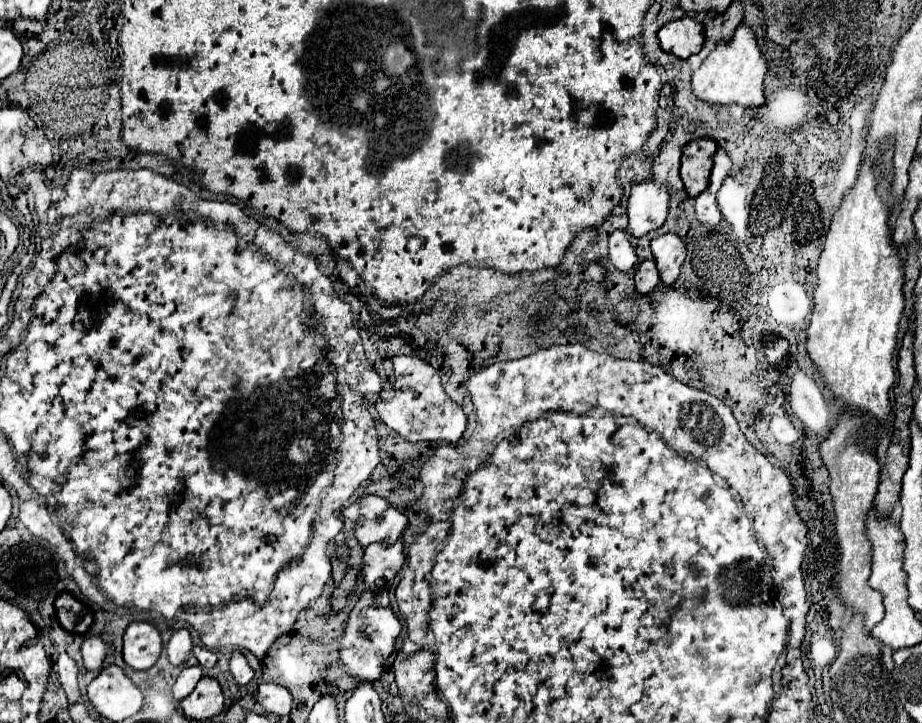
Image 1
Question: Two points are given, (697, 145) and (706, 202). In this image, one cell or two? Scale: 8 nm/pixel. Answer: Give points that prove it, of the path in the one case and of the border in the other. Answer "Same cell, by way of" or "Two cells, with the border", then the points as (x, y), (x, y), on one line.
Two cells, with the border (695, 199), (706, 190), (709, 184), (711, 169), (713, 168), (712, 158), (718, 151)

